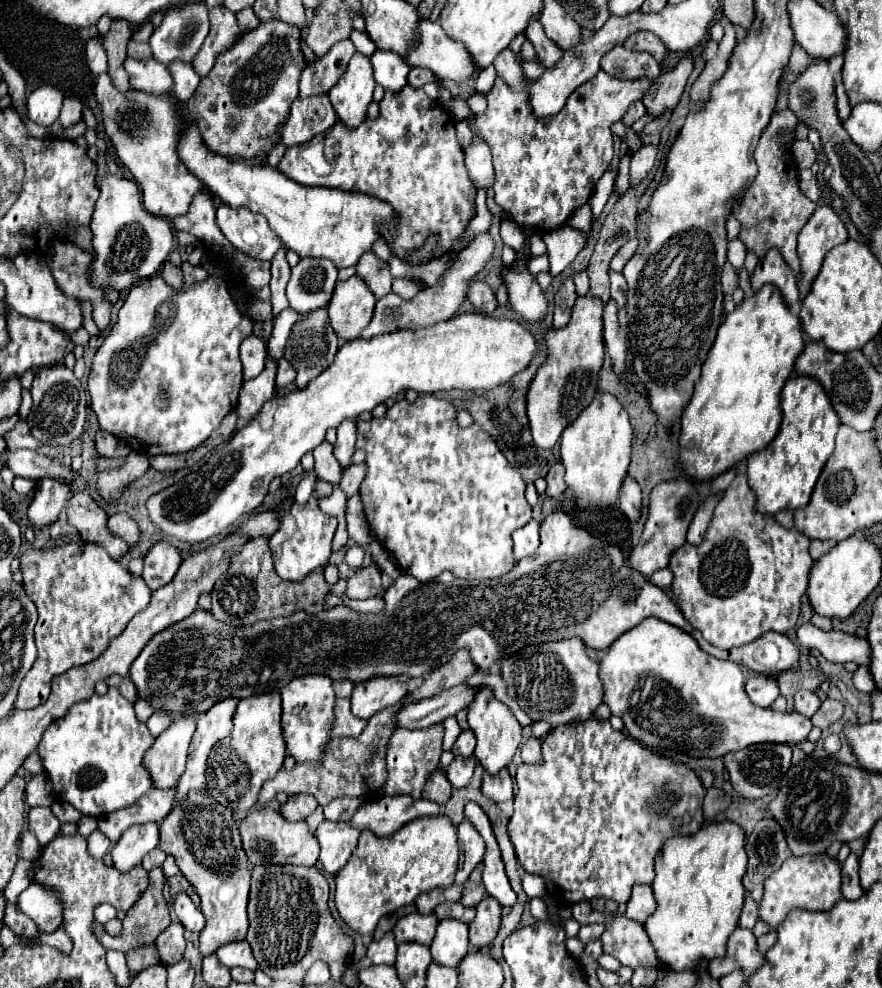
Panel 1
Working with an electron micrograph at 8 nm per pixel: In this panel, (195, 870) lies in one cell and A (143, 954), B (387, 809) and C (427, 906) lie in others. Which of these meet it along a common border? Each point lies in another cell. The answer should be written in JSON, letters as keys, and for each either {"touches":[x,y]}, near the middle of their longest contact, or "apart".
{"A":"apart","B":"apart","C":"apart"}

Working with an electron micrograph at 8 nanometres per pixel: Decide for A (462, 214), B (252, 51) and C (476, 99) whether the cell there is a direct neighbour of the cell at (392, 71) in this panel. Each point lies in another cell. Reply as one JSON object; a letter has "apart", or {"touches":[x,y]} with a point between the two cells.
{"A":{"touches":[398,90]},"B":"apart","C":"apart"}

